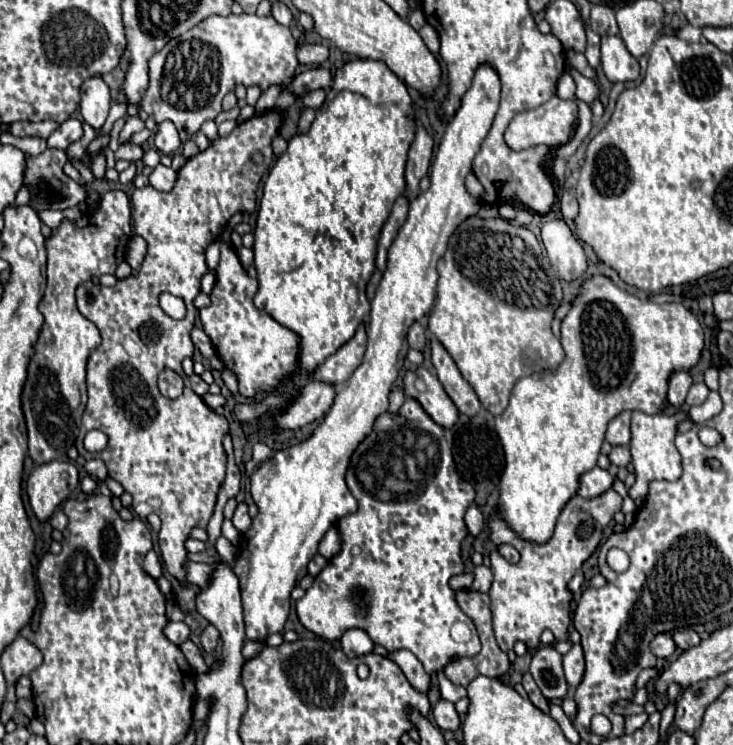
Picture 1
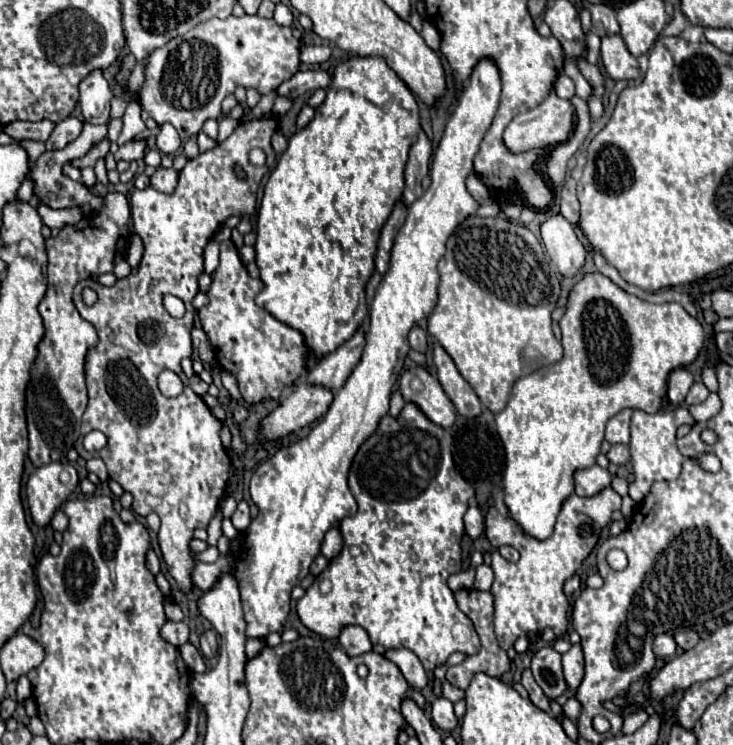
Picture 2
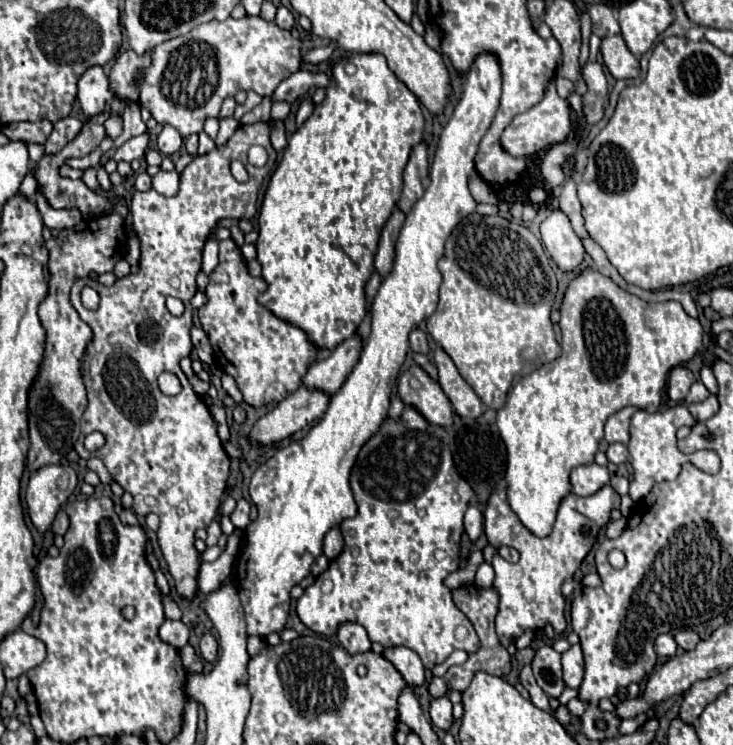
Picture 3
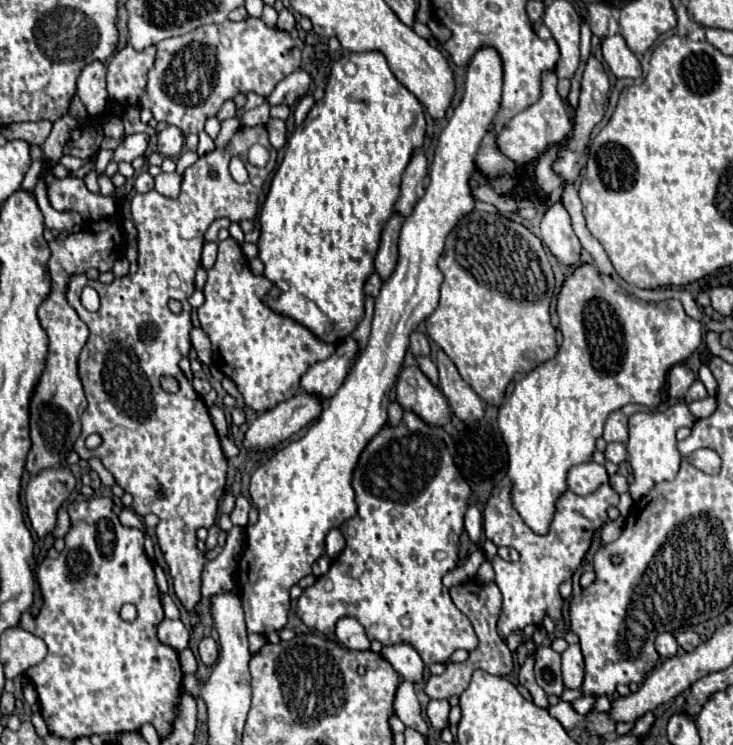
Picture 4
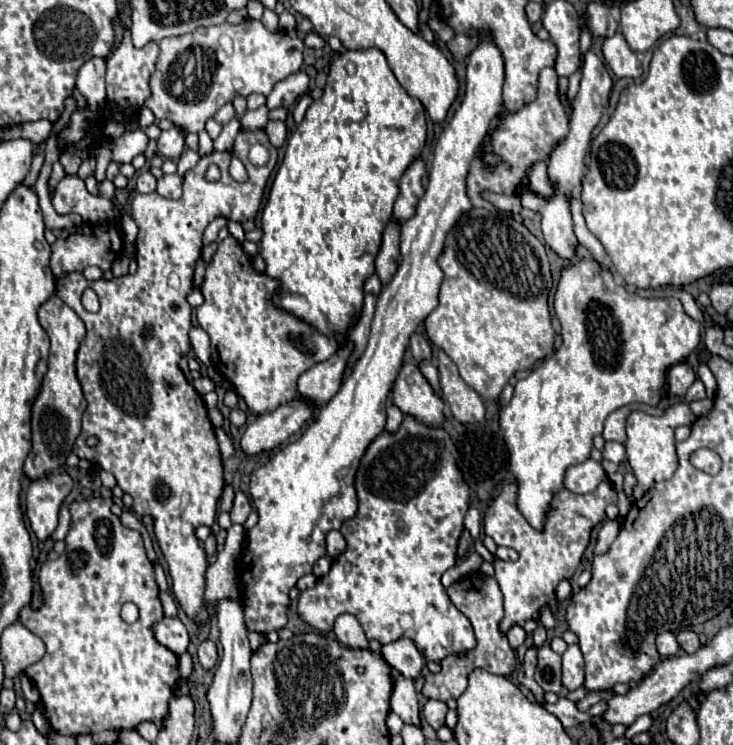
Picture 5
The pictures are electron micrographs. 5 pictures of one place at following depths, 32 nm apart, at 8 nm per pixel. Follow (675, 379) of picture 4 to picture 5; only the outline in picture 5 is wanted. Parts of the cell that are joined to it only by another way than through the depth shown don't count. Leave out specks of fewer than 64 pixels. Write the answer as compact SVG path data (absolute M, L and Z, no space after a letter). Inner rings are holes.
M678 362L668 370L668 388L674 396L684 396L688 386L696 380L694 370L686 362Z

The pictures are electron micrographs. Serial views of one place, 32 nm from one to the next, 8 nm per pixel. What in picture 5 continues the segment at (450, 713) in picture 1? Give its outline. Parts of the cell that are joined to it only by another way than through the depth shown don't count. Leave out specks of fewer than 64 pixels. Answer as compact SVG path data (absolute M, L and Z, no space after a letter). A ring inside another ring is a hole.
M428 700L422 708L422 716L424 720L432 726L432 728L440 728L444 726L444 716L446 716L446 704L438 702L438 700Z

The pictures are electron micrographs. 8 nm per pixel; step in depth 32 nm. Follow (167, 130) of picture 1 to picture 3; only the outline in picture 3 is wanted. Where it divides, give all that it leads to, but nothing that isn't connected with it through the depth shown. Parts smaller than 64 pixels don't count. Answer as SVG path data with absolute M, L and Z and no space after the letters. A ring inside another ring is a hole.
M164 126L162 132L158 134L158 150L164 156L174 156L182 148L182 136L174 126Z

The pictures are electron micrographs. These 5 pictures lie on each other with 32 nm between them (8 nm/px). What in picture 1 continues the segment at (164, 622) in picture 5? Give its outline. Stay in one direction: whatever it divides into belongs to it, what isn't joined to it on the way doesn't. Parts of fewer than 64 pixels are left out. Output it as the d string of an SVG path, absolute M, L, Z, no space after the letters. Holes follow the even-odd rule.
M168 622L166 628L164 628L164 636L166 636L172 644L180 646L182 642L188 640L188 626L186 626L184 622Z

